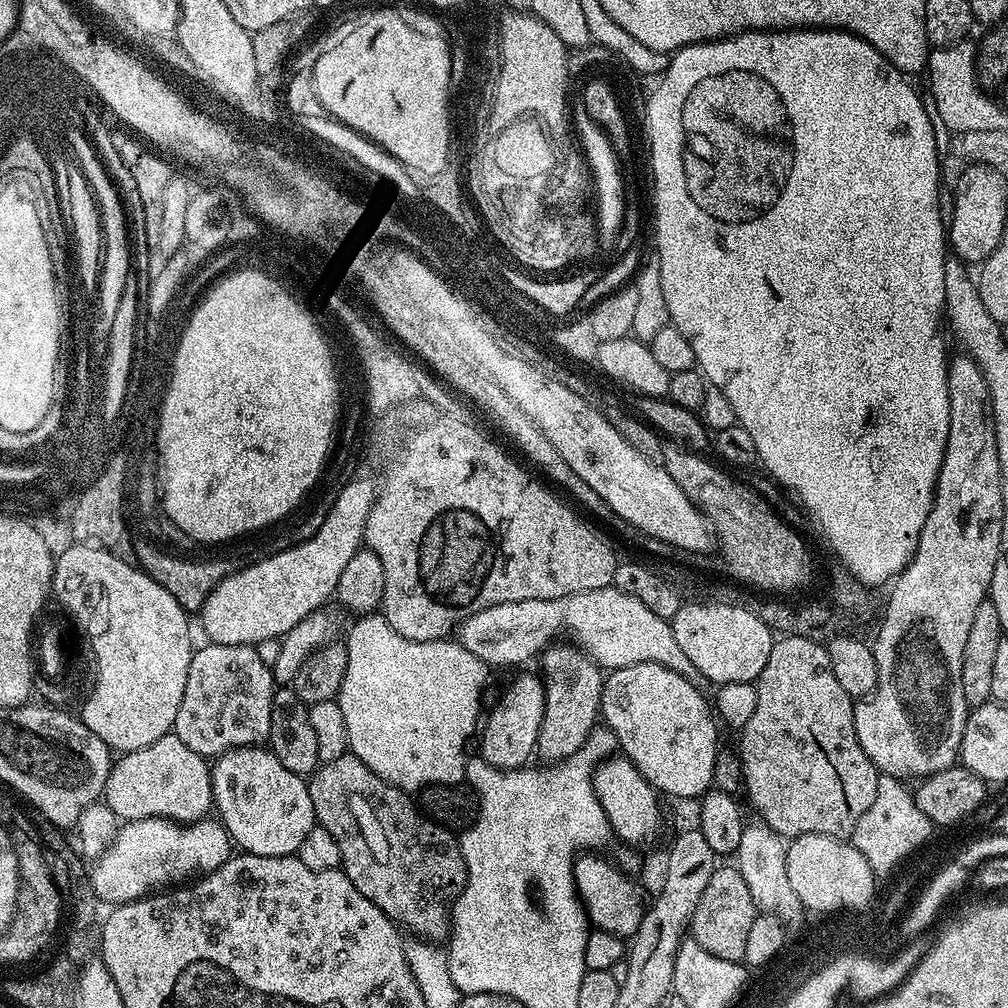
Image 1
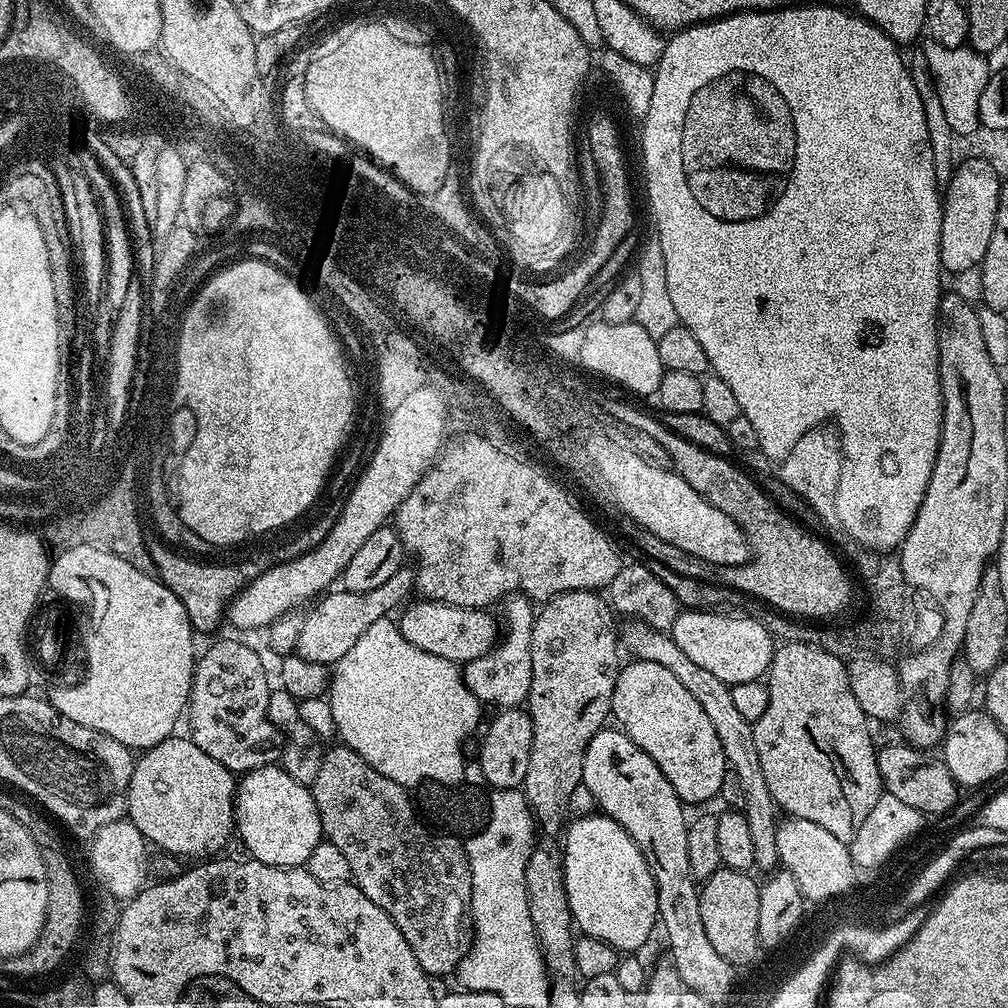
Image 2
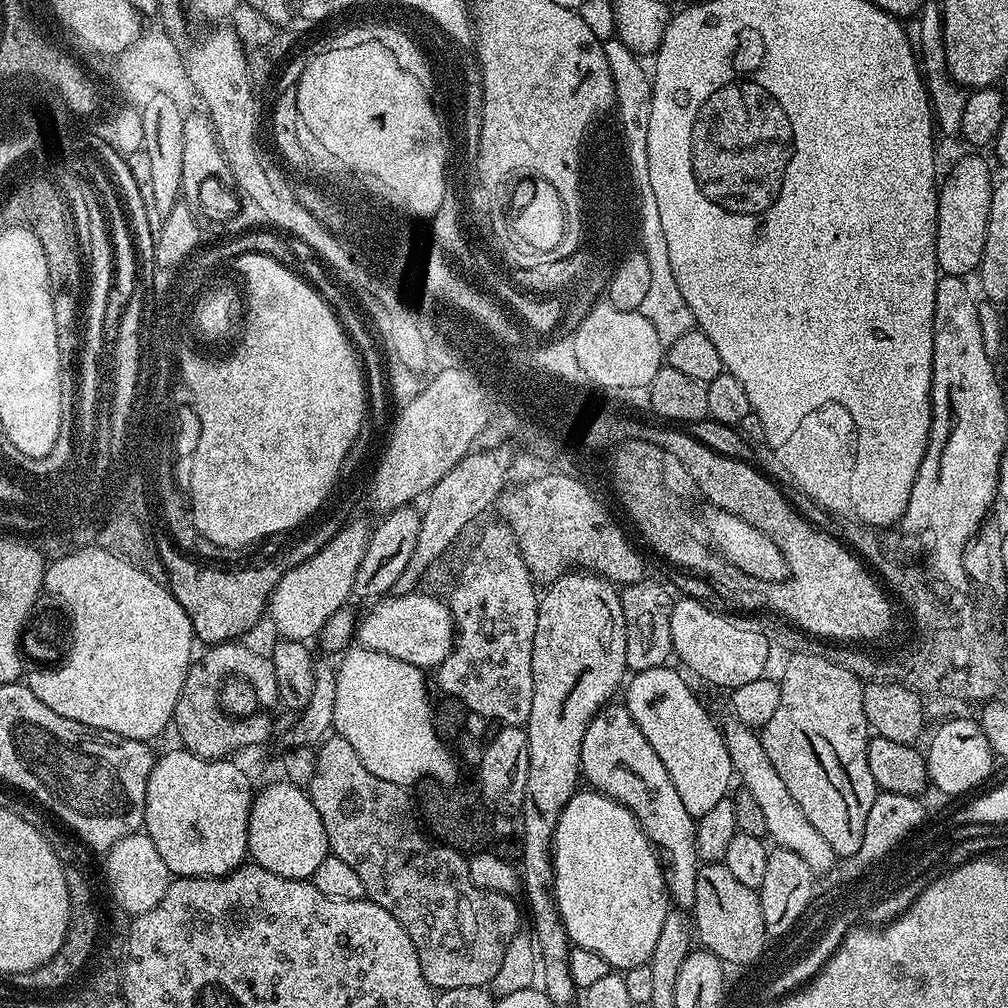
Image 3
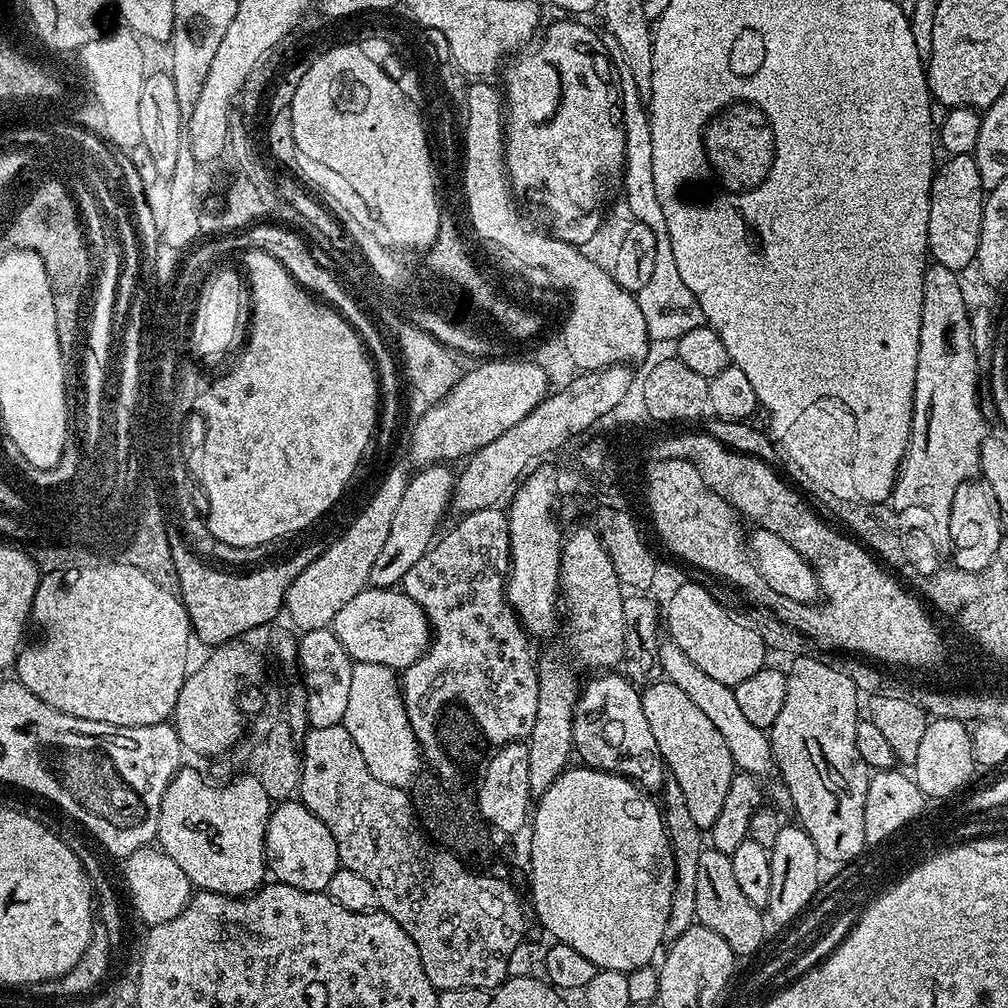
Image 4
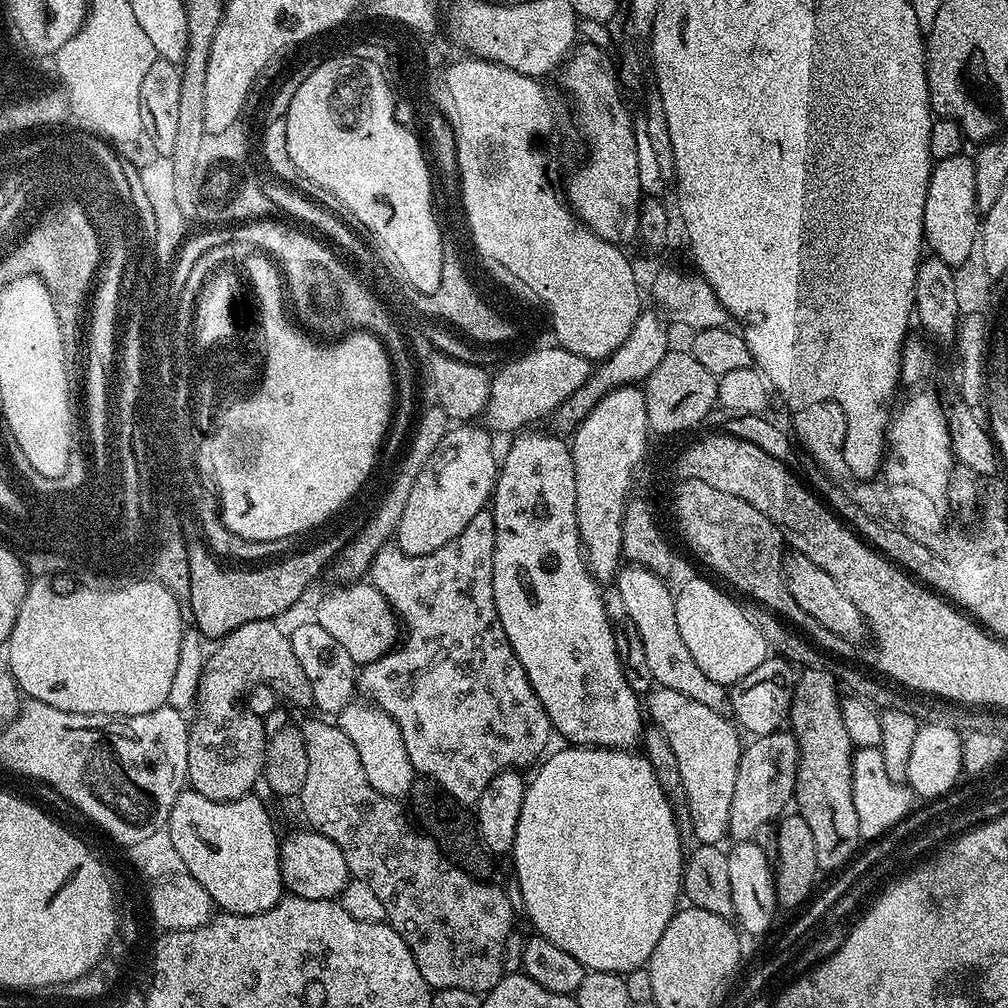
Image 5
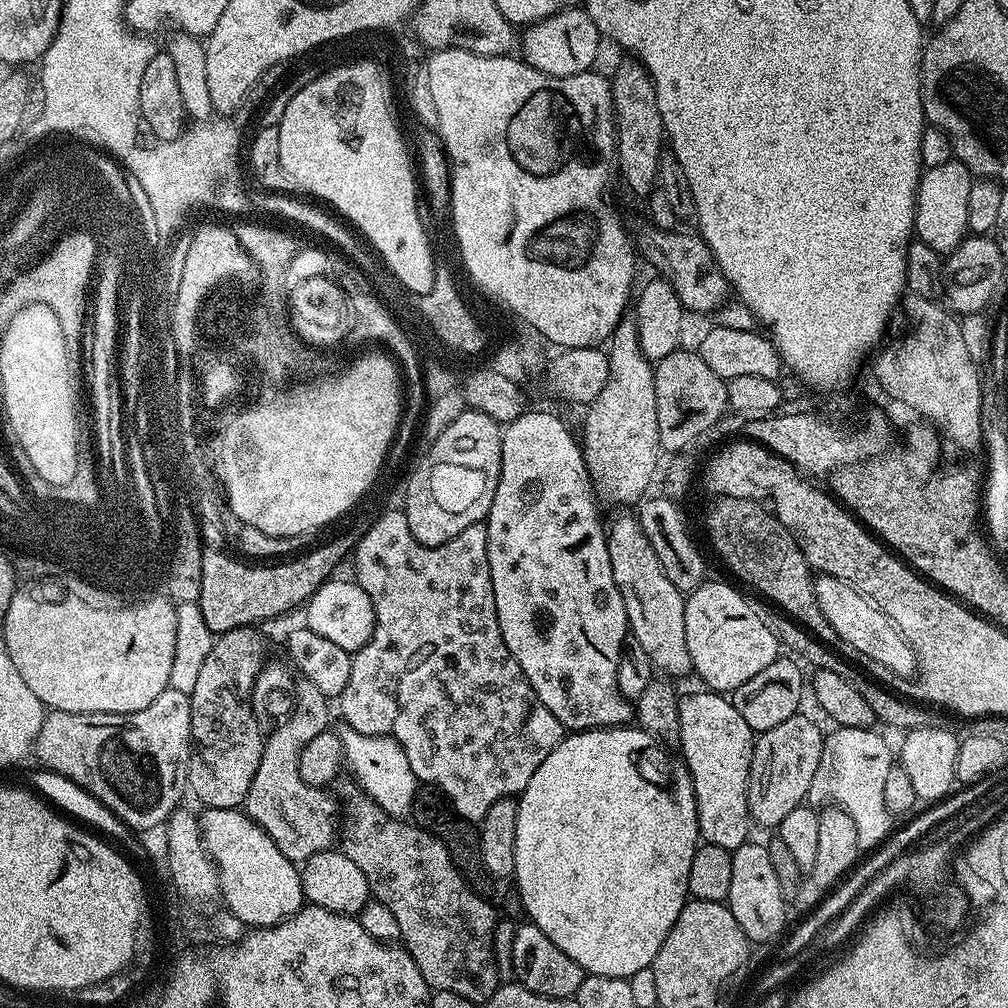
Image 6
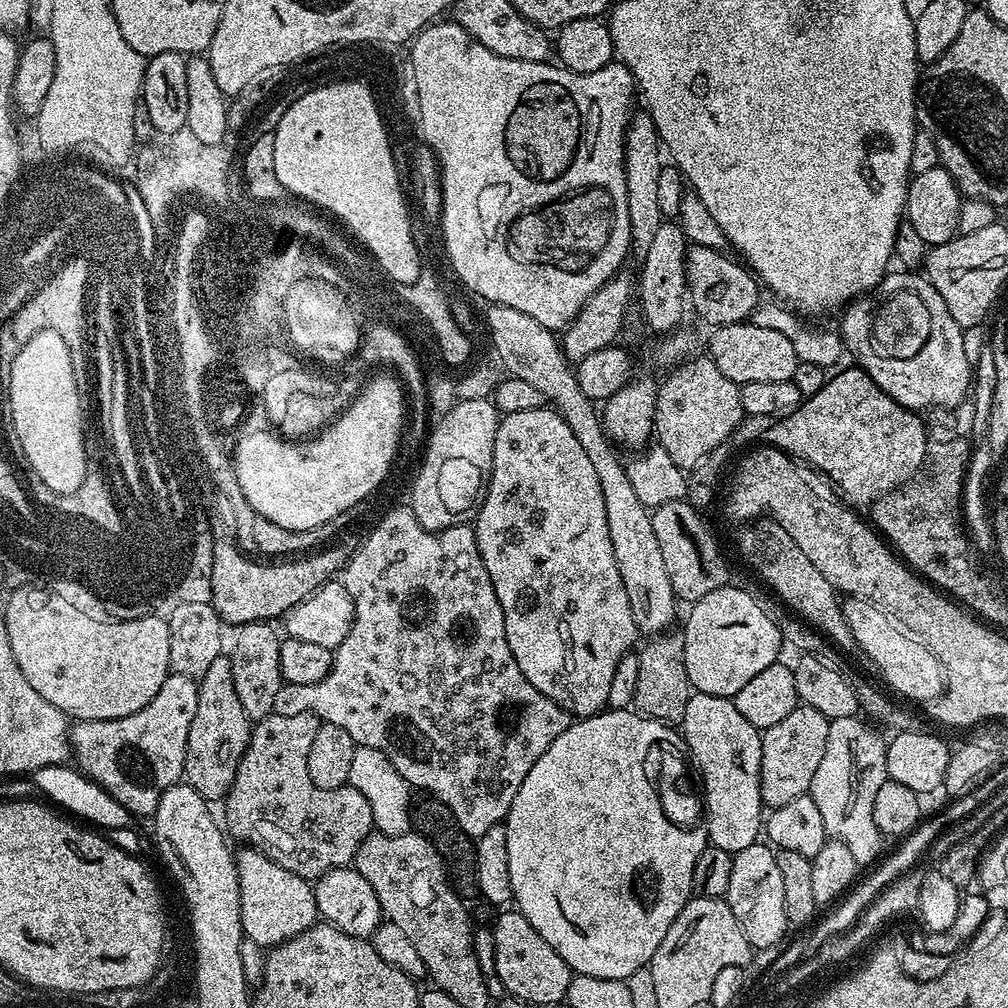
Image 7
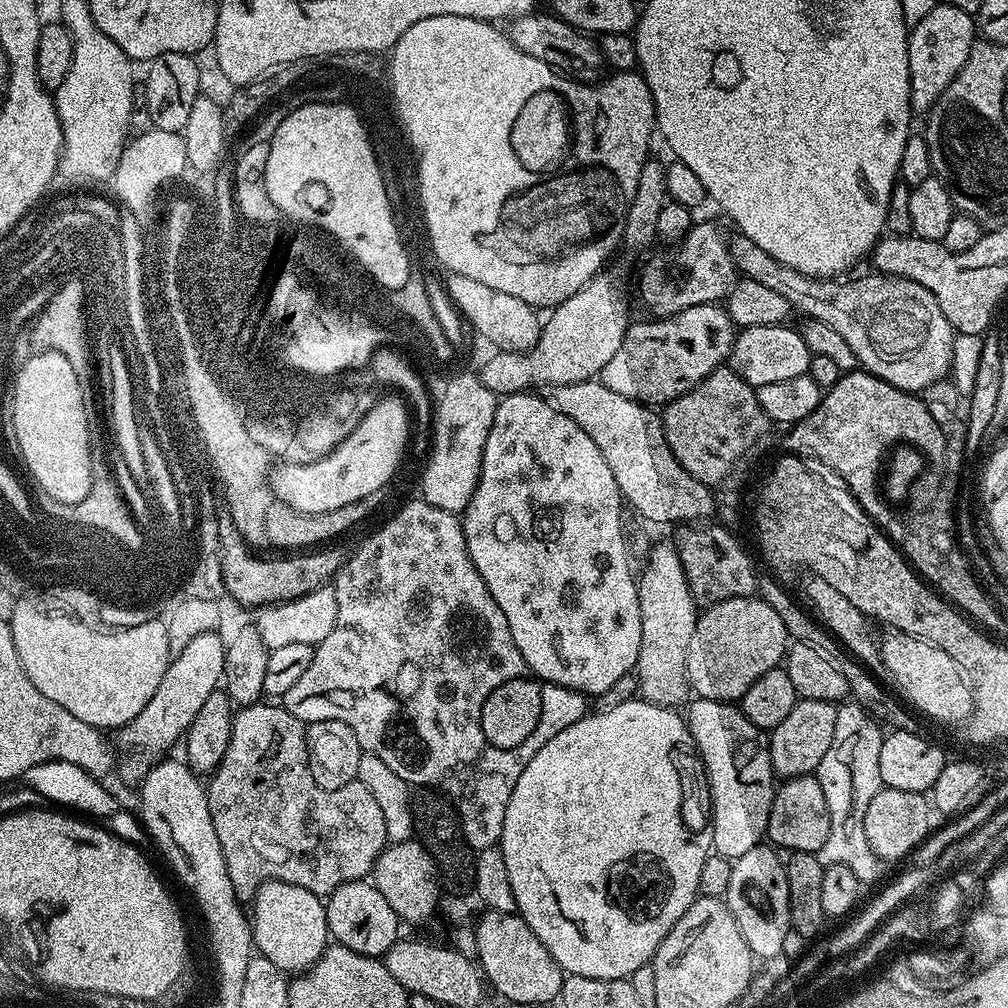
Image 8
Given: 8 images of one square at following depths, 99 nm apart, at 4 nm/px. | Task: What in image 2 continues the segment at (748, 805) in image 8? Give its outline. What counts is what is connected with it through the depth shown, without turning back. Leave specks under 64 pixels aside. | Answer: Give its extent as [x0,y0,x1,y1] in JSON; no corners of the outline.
[611,659,728,805]

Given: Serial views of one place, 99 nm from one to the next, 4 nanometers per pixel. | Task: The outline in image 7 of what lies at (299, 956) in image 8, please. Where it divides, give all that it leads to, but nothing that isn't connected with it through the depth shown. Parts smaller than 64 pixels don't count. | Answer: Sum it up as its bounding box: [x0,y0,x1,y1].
[235,846,317,950]

